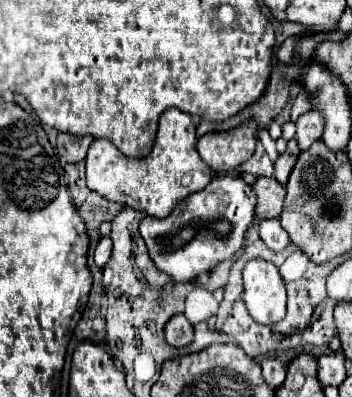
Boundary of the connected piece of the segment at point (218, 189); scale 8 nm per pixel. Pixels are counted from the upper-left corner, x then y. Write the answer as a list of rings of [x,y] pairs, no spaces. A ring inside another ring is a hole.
[[[225,175],[225,177],[213,179],[205,189],[181,199],[181,203],[175,207],[175,211],[169,217],[165,217],[165,219],[145,217],[139,225],[139,231],[147,243],[153,263],[159,267],[159,271],[169,275],[177,283],[187,283],[187,281],[195,281],[203,273],[211,273],[221,261],[233,259],[239,253],[239,249],[243,247],[243,237],[245,237],[249,225],[253,223],[253,219],[255,219],[255,193],[241,177]]]

